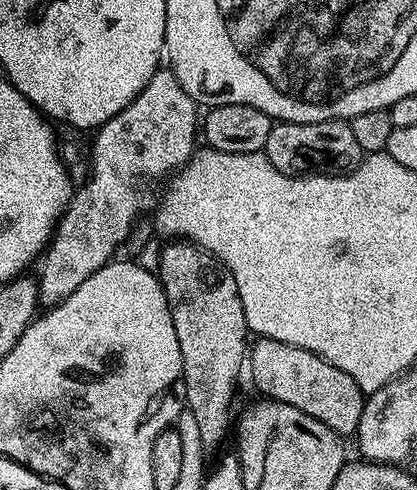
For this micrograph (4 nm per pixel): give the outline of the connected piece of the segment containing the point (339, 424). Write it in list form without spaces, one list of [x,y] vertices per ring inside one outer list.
[[[259,338],[249,348],[249,376],[250,372],[266,399],[297,406],[297,410],[317,418],[317,422],[325,422],[340,437],[358,433],[365,393],[345,370],[337,370],[325,358],[289,342]]]

